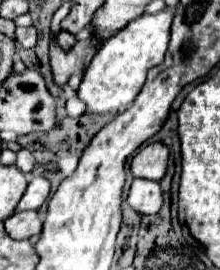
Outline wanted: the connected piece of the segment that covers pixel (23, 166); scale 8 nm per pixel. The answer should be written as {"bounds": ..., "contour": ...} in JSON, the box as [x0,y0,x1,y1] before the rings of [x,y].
{"bounds":[16,148,34,174],"contour":[[[22,148],[22,150],[18,152],[16,166],[18,166],[18,168],[24,172],[24,174],[32,172],[32,168],[34,168],[34,156],[32,156],[32,152],[28,152],[26,148]]]}

